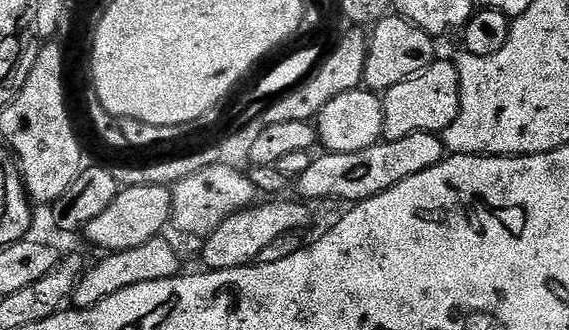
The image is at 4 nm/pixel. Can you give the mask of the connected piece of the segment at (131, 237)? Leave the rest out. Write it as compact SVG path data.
M133 184L124 187L113 198L108 208L93 218L85 229L85 237L95 248L104 248L110 254L121 250L133 250L133 246L141 246L145 242L156 239L163 227L171 223L172 189L165 184Z

